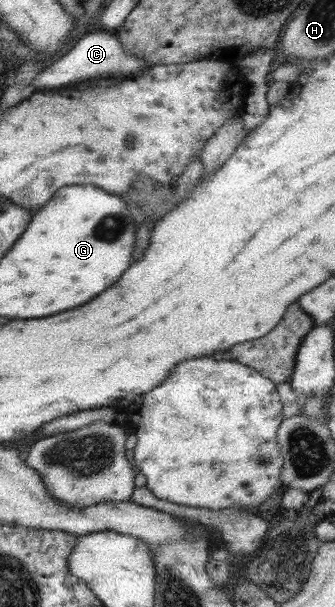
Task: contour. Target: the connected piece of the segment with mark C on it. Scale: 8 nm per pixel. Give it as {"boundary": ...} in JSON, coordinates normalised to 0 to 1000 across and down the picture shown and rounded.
{"boundary":[[[263,48],[200,87],[164,99],[149,110],[119,117],[119,122],[101,127],[93,138],[101,142],[101,150],[155,150],[155,147],[179,142],[230,140],[257,130],[299,130],[322,125],[370,130],[370,127],[394,127],[394,124],[418,120],[421,114],[430,115],[445,110],[397,91],[370,87],[358,69],[331,53]]]}

